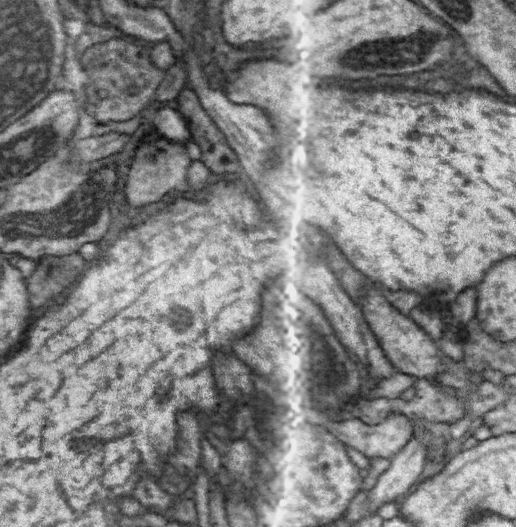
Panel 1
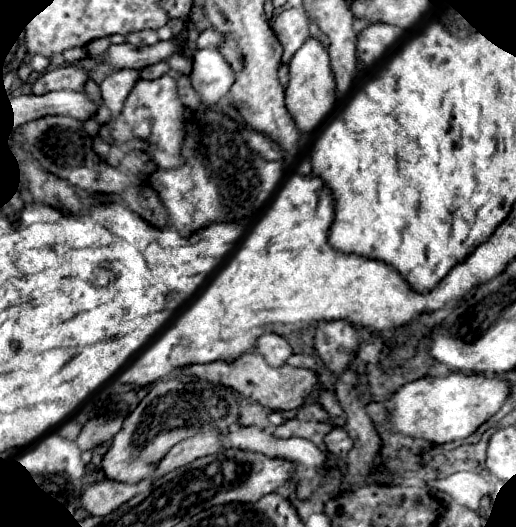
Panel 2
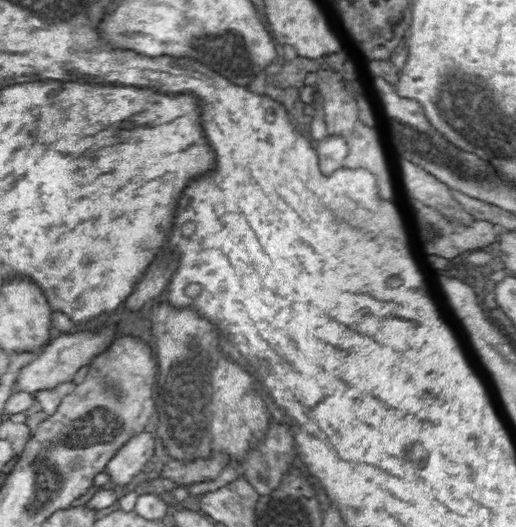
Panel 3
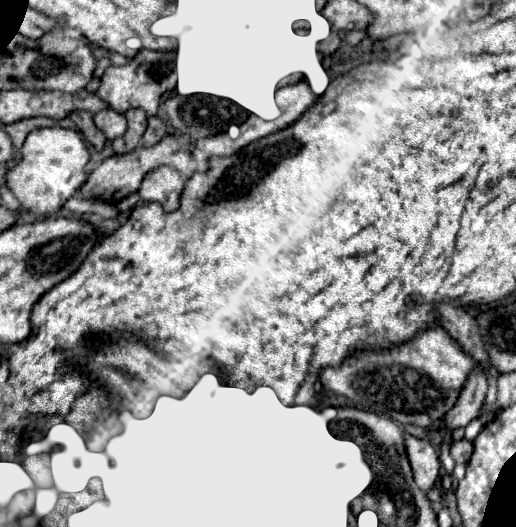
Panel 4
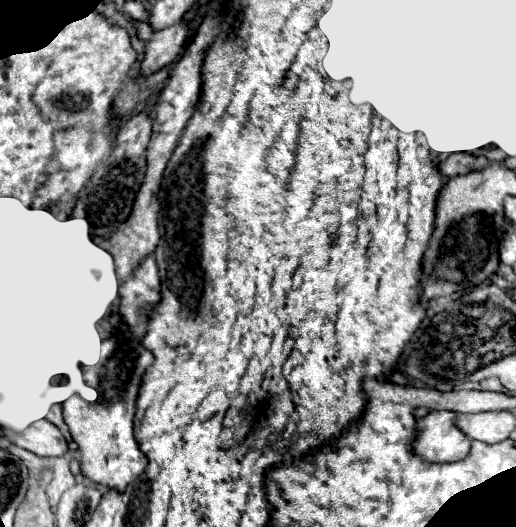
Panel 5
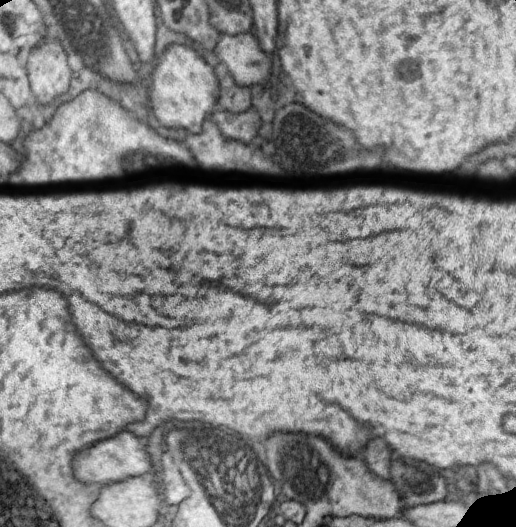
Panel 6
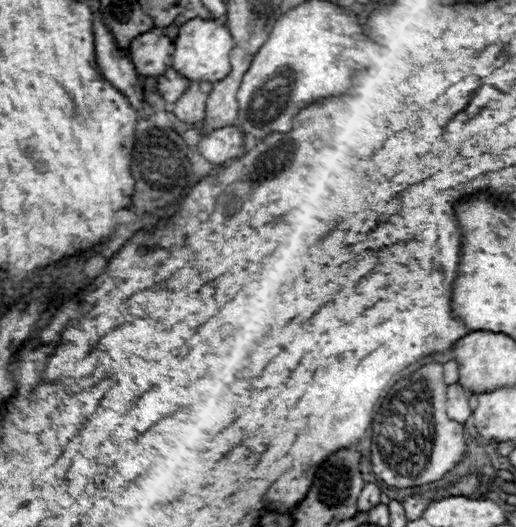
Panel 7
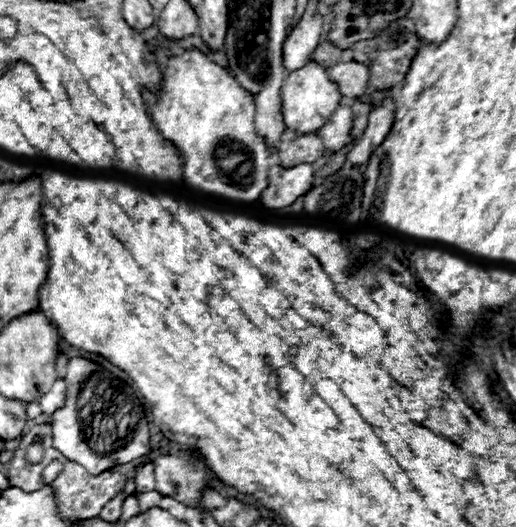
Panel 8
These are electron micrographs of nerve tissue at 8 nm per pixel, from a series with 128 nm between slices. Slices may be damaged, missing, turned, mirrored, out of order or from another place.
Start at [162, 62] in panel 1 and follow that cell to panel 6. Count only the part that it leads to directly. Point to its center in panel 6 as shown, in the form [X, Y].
[233, 99]

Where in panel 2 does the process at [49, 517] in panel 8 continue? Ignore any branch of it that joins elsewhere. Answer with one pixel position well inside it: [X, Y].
[212, 78]

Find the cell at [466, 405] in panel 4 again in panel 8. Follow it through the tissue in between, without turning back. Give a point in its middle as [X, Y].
[145, 476]

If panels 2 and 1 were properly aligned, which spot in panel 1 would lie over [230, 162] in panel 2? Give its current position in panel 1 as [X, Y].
[326, 381]

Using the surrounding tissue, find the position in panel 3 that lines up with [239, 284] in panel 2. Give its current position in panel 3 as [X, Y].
[301, 235]

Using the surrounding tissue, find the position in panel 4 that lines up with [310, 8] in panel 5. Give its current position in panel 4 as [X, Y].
[484, 100]

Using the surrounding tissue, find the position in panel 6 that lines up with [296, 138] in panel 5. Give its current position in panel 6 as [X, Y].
[396, 244]

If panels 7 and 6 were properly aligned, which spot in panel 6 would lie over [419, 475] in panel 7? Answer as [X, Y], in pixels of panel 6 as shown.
[238, 522]

